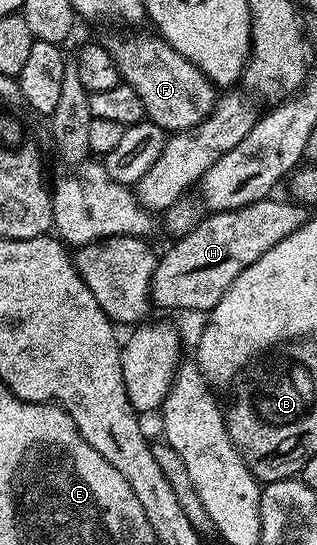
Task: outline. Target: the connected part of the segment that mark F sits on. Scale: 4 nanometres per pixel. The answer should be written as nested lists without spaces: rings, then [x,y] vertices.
[[[150,32],[142,38],[108,39],[107,45],[121,73],[122,83],[139,92],[146,119],[159,129],[176,132],[195,128],[216,106],[219,94],[209,77],[156,33]]]

